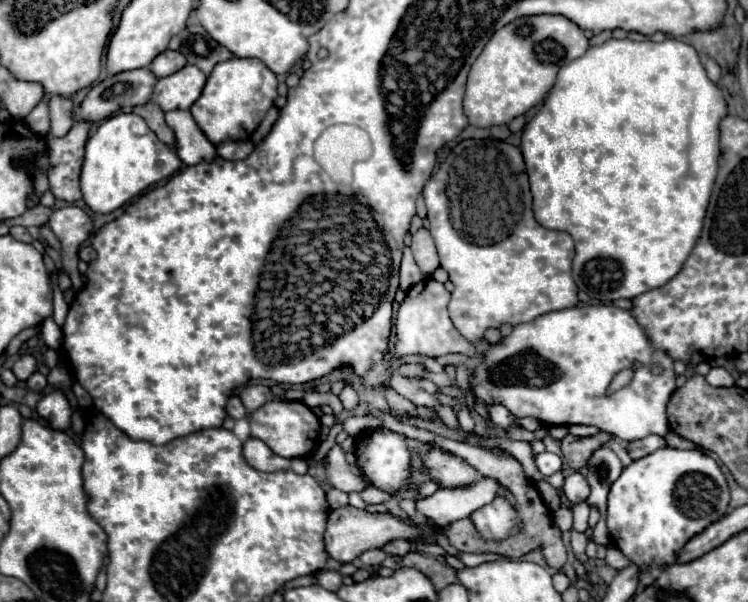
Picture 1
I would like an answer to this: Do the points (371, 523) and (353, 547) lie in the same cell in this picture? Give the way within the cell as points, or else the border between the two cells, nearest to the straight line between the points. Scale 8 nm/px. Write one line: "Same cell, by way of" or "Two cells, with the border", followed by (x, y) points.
Same cell, by way of (361, 537)

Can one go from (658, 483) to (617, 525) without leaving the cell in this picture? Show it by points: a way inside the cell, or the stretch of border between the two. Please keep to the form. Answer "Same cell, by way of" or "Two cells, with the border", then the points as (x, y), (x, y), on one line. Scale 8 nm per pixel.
Same cell, by way of (659, 494)

